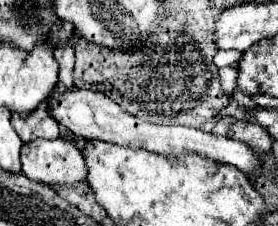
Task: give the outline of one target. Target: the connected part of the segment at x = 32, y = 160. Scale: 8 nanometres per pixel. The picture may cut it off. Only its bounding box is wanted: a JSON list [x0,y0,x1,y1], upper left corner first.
[21,139,87,187]

